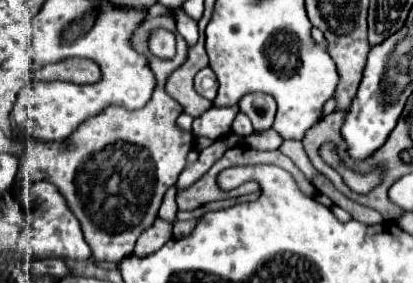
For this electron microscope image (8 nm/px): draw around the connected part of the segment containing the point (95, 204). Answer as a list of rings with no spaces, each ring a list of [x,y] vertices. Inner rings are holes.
[[[158,16],[140,22],[132,34],[132,48],[138,54],[148,50],[146,36],[158,26],[164,26],[174,32],[176,56],[172,60],[160,60],[156,56],[148,58],[148,64],[156,76],[156,88],[144,108],[130,112],[112,106],[84,122],[76,130],[76,134],[72,134],[64,142],[30,142],[26,156],[20,160],[18,178],[24,178],[24,182],[28,184],[38,180],[52,182],[66,198],[72,214],[82,224],[84,238],[96,262],[106,260],[118,264],[120,258],[132,254],[136,238],[156,220],[166,190],[176,184],[180,172],[186,166],[186,154],[194,148],[192,132],[182,130],[176,124],[176,118],[182,114],[182,106],[164,90],[166,78],[170,76],[170,72],[184,64],[188,52],[184,38],[180,38],[176,30],[176,20],[172,16]],[[160,142],[162,154],[158,154]],[[110,174],[120,174],[120,184],[112,180]]]

